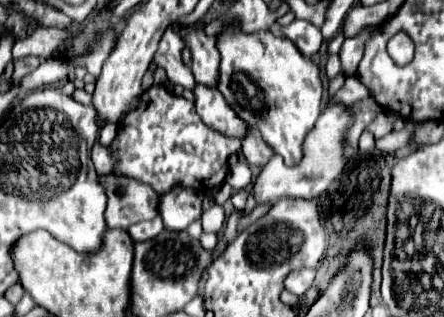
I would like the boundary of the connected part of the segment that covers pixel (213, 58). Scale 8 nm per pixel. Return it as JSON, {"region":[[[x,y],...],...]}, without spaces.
{"region":[[[193,29],[185,35],[183,43],[191,51],[191,71],[197,83],[215,87],[219,67],[219,51],[215,47],[215,39],[209,37],[203,29]]]}

